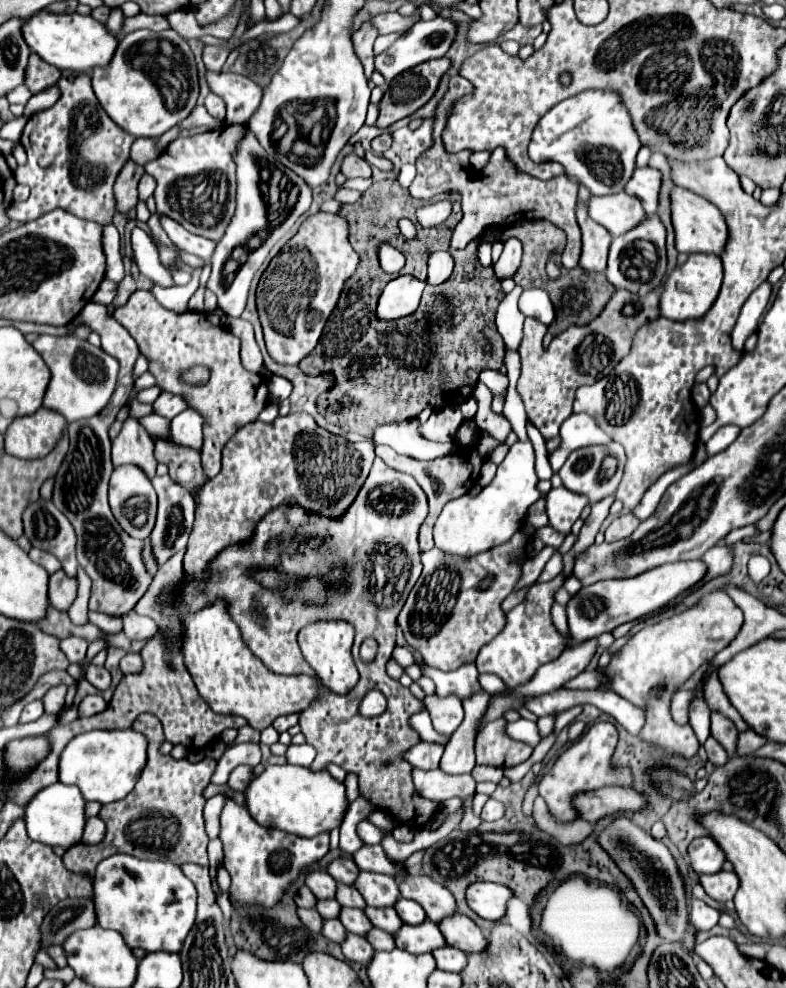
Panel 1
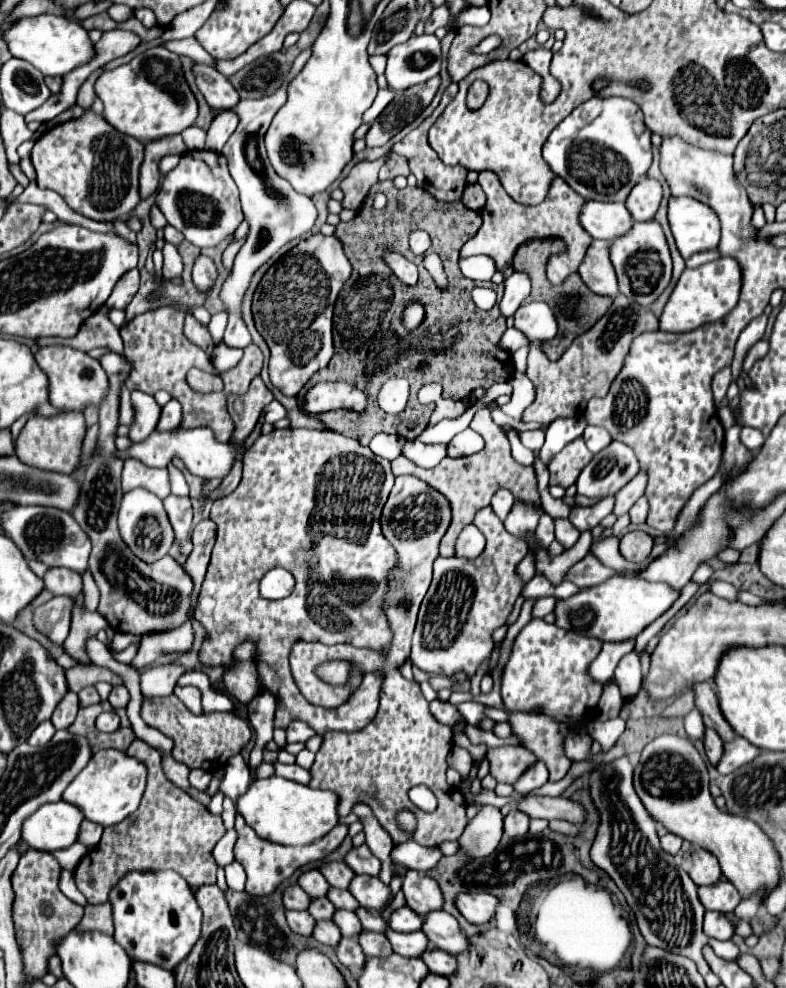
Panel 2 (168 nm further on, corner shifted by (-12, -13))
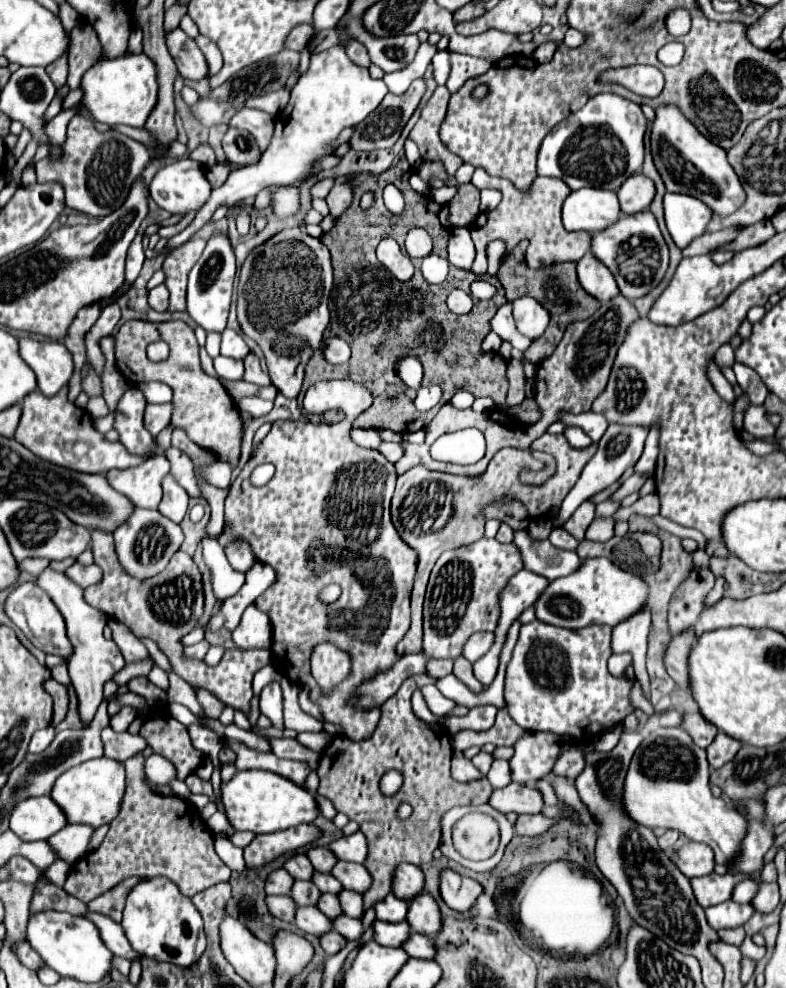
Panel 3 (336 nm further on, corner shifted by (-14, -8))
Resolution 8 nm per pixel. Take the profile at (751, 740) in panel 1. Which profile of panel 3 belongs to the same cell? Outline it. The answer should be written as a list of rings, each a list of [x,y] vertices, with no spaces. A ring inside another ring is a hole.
[[[719,733],[715,741],[707,747],[709,765],[713,765],[715,769],[723,767],[727,761],[731,761],[731,757],[735,757],[739,749],[741,749],[739,741],[735,741],[733,737],[727,737],[727,733]]]

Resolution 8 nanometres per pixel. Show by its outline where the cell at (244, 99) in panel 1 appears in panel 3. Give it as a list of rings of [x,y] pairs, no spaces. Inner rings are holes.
[[[173,29],[171,33],[167,33],[167,47],[177,63],[179,73],[185,79],[191,79],[191,81],[209,79],[209,65],[201,49],[181,29]]]

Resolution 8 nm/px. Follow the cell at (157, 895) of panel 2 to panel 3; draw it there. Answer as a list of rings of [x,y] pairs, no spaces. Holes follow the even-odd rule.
[[[149,877],[139,881],[127,895],[121,927],[137,953],[157,961],[169,961],[181,967],[193,965],[205,949],[203,919],[193,901],[179,893],[179,887],[167,877]]]

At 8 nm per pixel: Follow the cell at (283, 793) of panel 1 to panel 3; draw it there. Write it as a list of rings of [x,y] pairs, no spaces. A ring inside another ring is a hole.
[[[237,771],[229,783],[221,785],[221,795],[227,819],[239,831],[247,829],[253,833],[275,833],[301,823],[309,825],[319,817],[317,799],[313,793],[271,771]]]

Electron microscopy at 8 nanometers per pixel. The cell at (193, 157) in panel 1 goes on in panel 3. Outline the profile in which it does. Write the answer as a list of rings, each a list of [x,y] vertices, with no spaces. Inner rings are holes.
[[[175,159],[167,163],[157,175],[153,177],[151,185],[151,199],[171,215],[185,217],[189,211],[201,211],[211,197],[211,183],[207,181],[207,167],[195,159]]]

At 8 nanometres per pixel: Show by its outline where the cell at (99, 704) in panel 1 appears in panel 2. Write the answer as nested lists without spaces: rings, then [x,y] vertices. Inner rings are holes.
[[[103,712],[99,718],[97,718],[97,728],[101,732],[115,732],[119,728],[119,716],[115,712]]]

